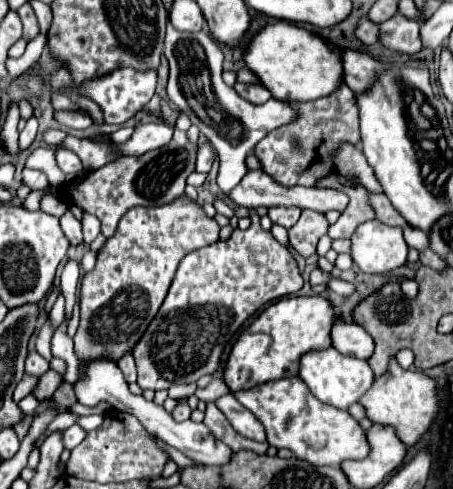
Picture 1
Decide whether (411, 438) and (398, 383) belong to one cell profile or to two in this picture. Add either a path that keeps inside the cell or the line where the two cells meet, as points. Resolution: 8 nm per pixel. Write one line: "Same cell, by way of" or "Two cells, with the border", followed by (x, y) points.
Same cell, by way of (399, 411)

